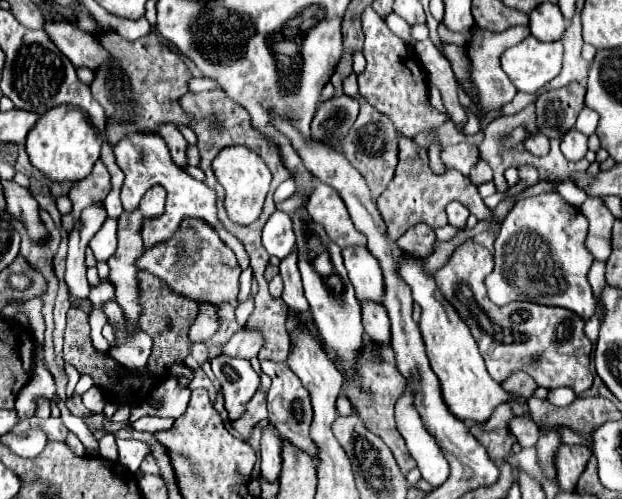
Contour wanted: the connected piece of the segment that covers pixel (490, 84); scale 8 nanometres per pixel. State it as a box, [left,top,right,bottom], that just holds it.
[467,24,531,112]

